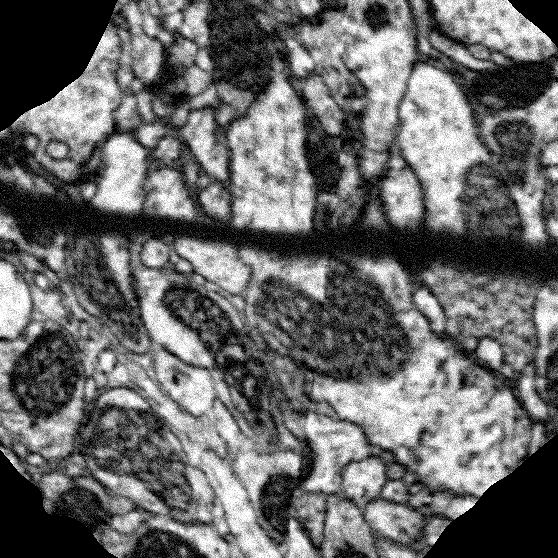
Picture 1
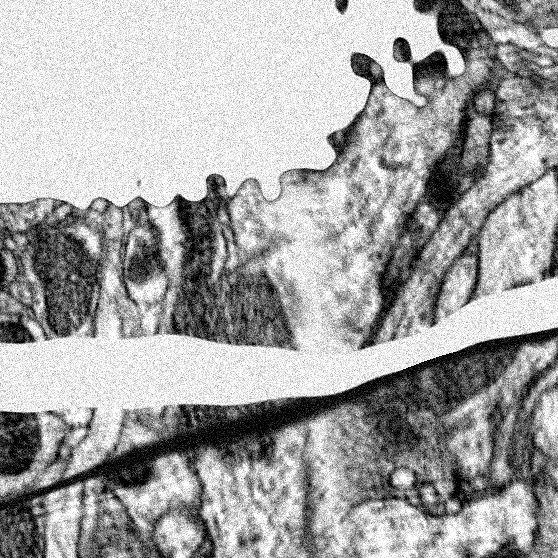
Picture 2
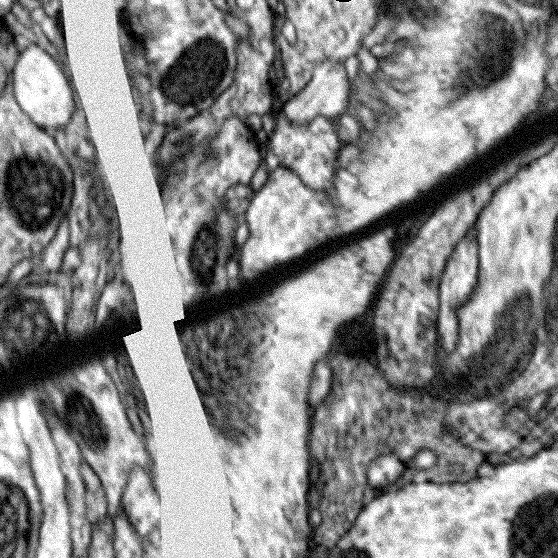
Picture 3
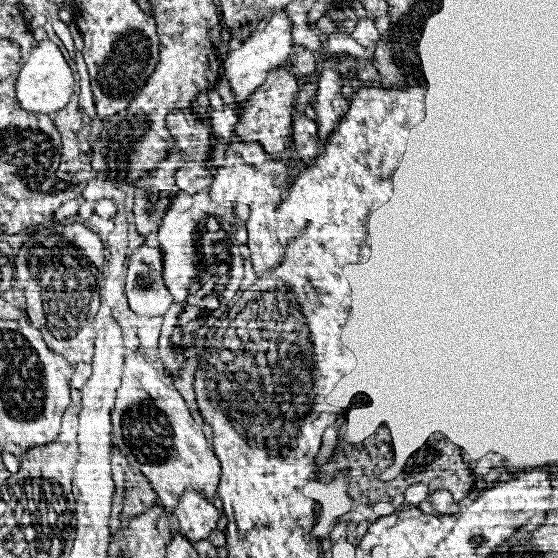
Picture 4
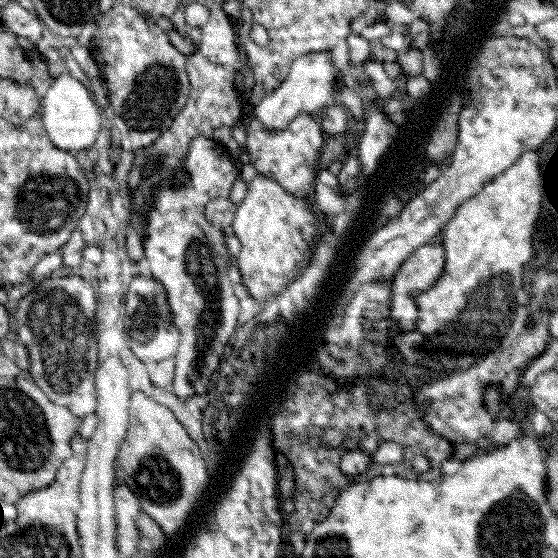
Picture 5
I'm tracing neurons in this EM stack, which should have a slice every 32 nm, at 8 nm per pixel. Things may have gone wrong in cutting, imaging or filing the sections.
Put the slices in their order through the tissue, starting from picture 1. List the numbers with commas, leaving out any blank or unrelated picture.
1, 4, 2, 5, 3

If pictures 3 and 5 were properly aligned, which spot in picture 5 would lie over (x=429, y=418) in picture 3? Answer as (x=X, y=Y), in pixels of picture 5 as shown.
(x=389, y=408)

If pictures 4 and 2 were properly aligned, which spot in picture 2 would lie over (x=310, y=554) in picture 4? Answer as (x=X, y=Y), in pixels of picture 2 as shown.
(x=302, y=557)

